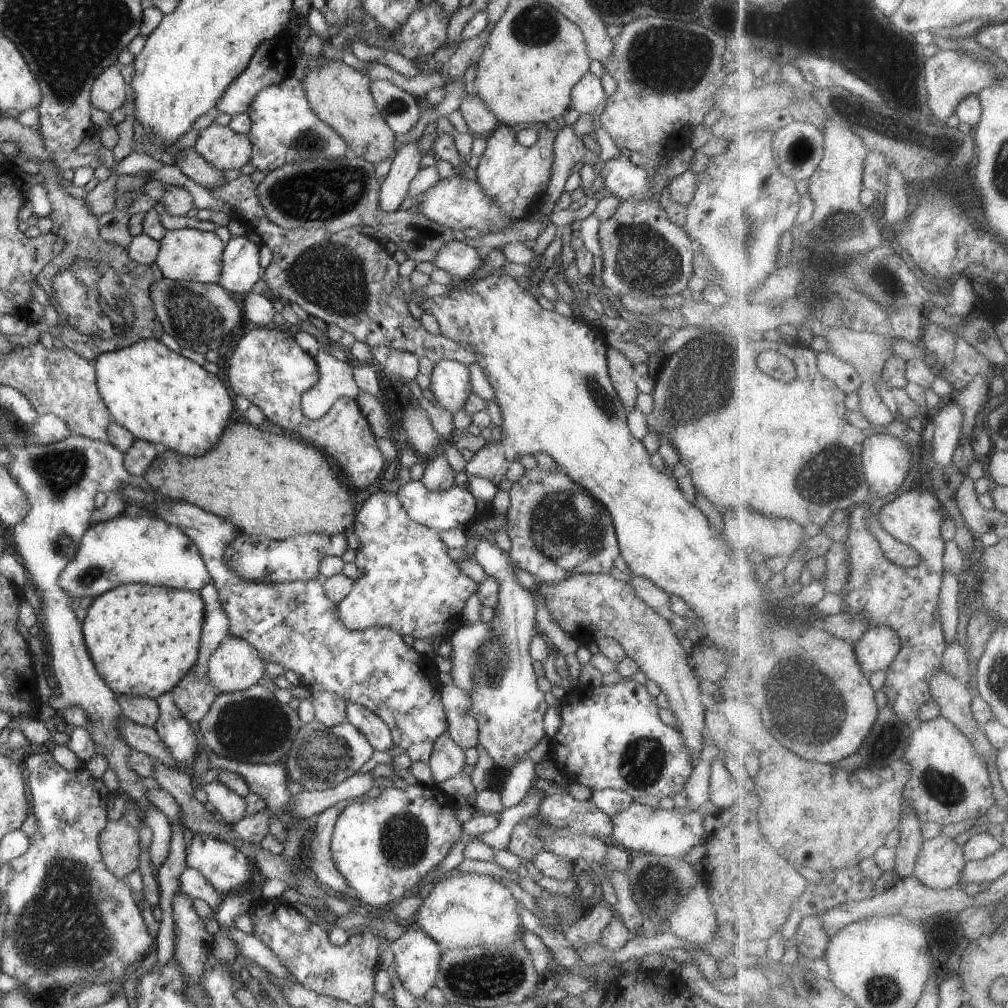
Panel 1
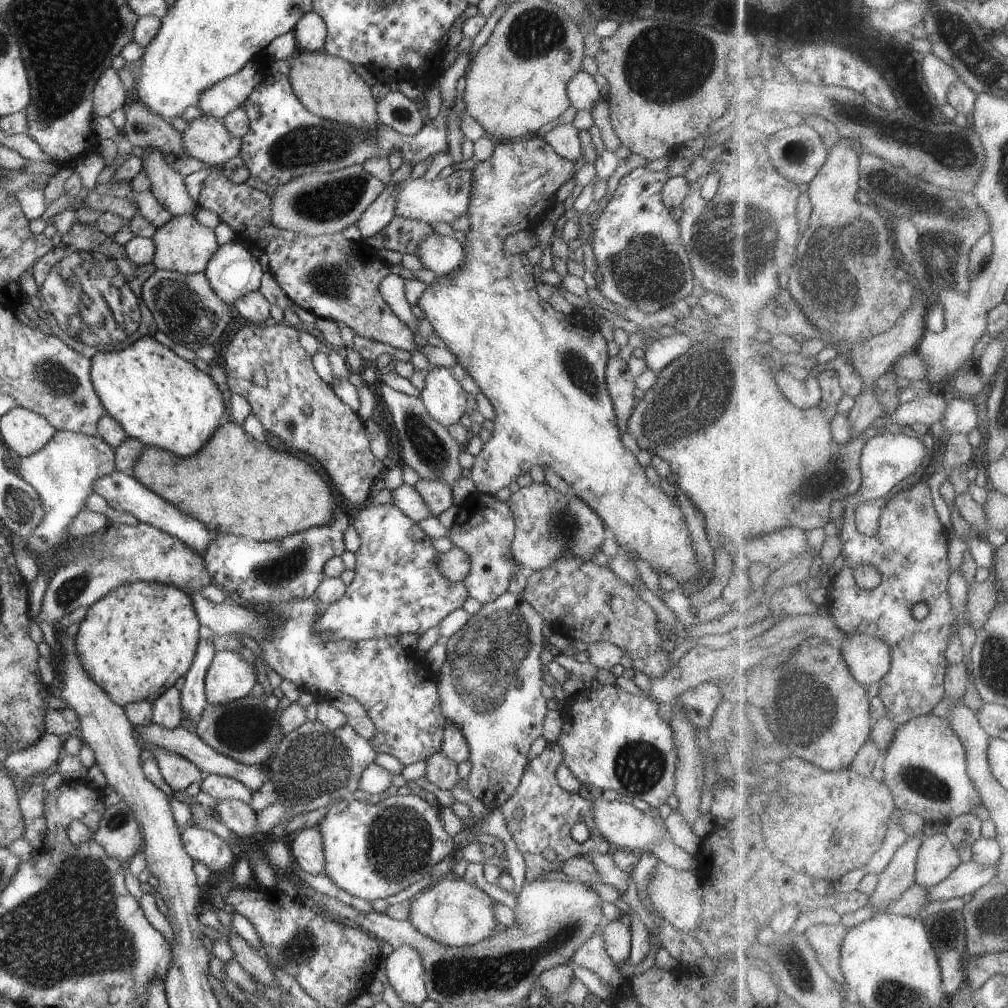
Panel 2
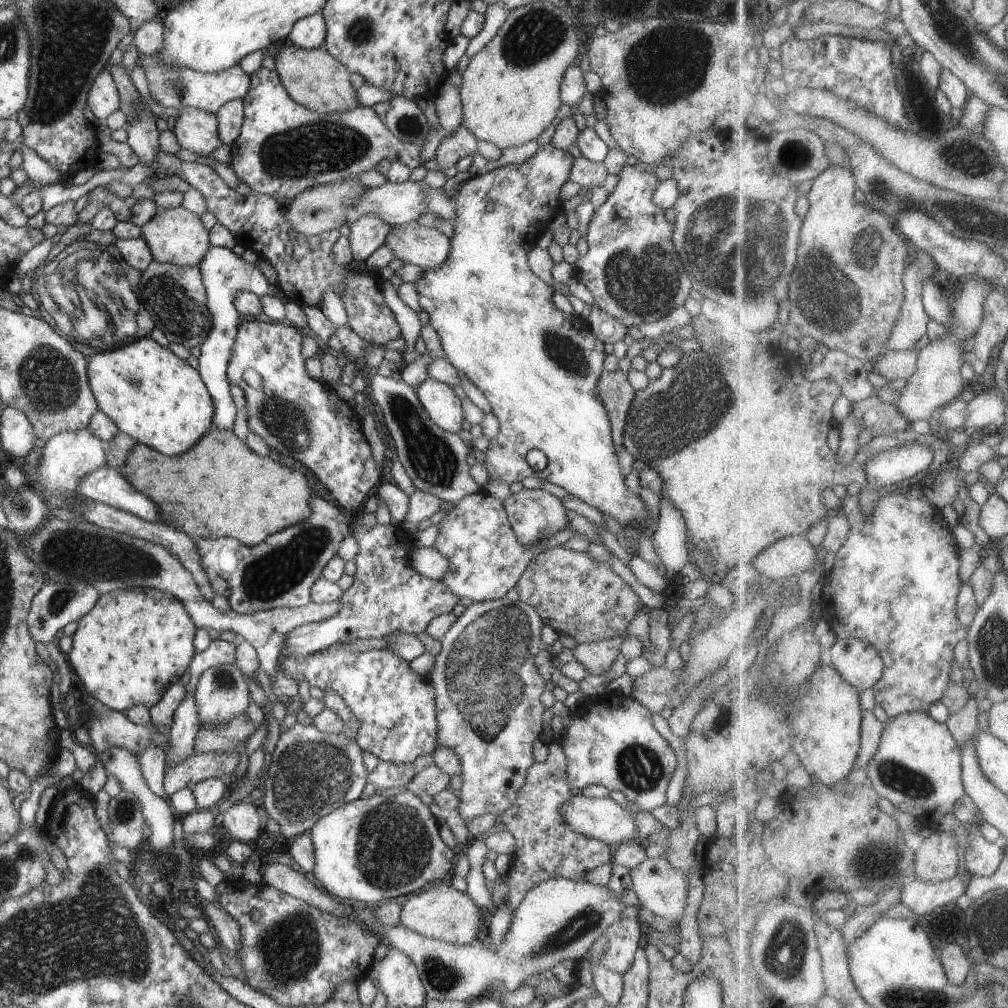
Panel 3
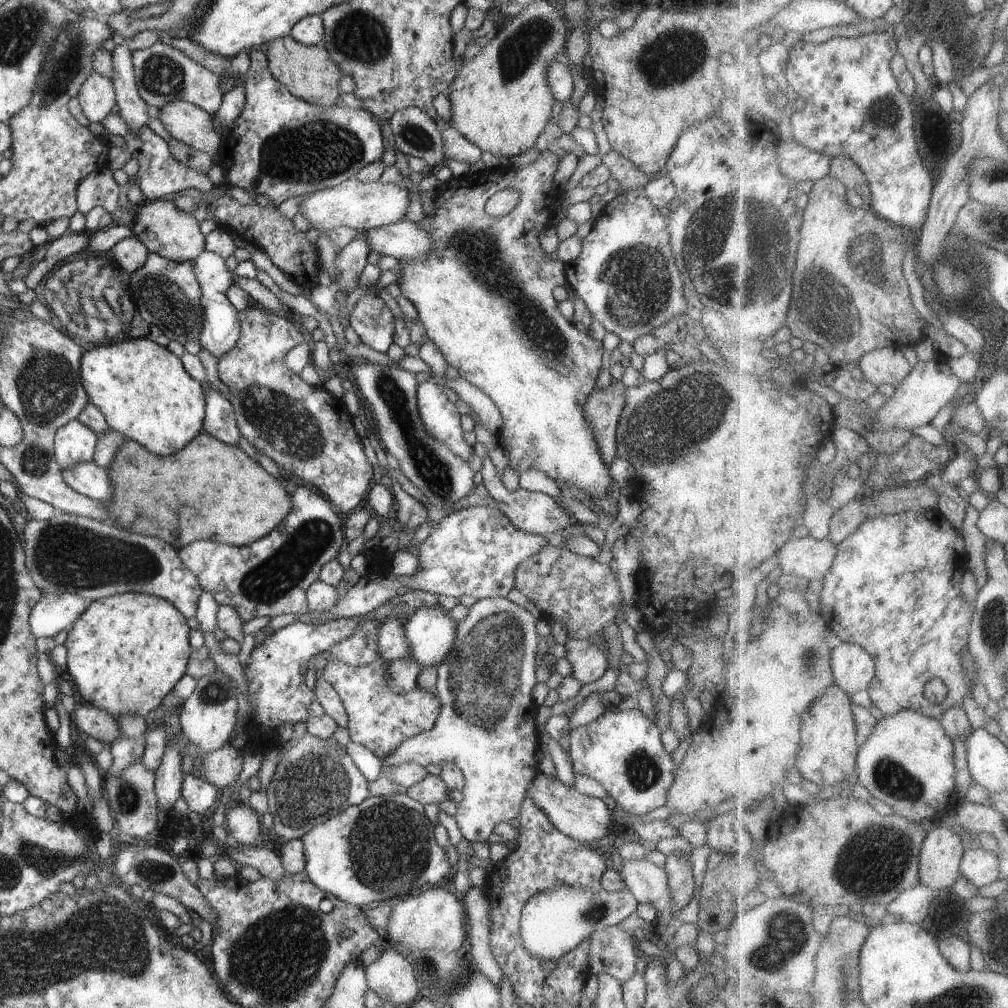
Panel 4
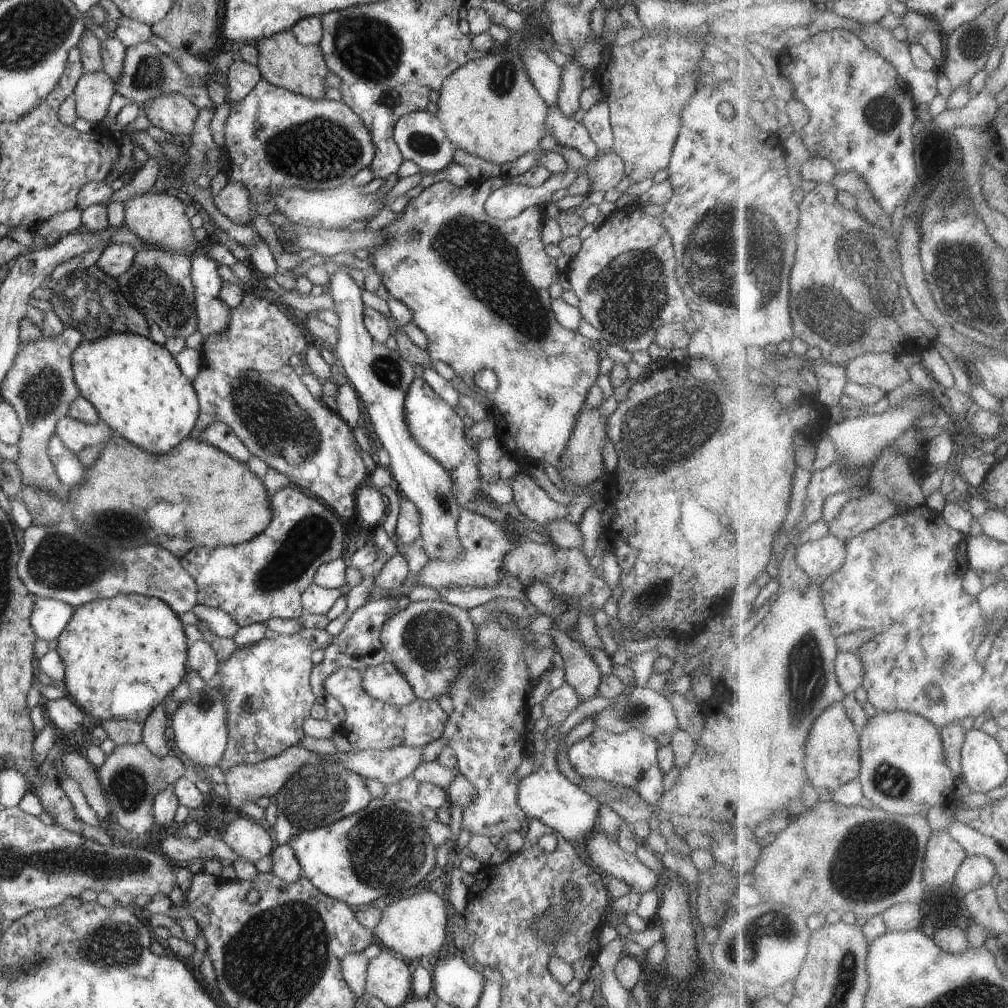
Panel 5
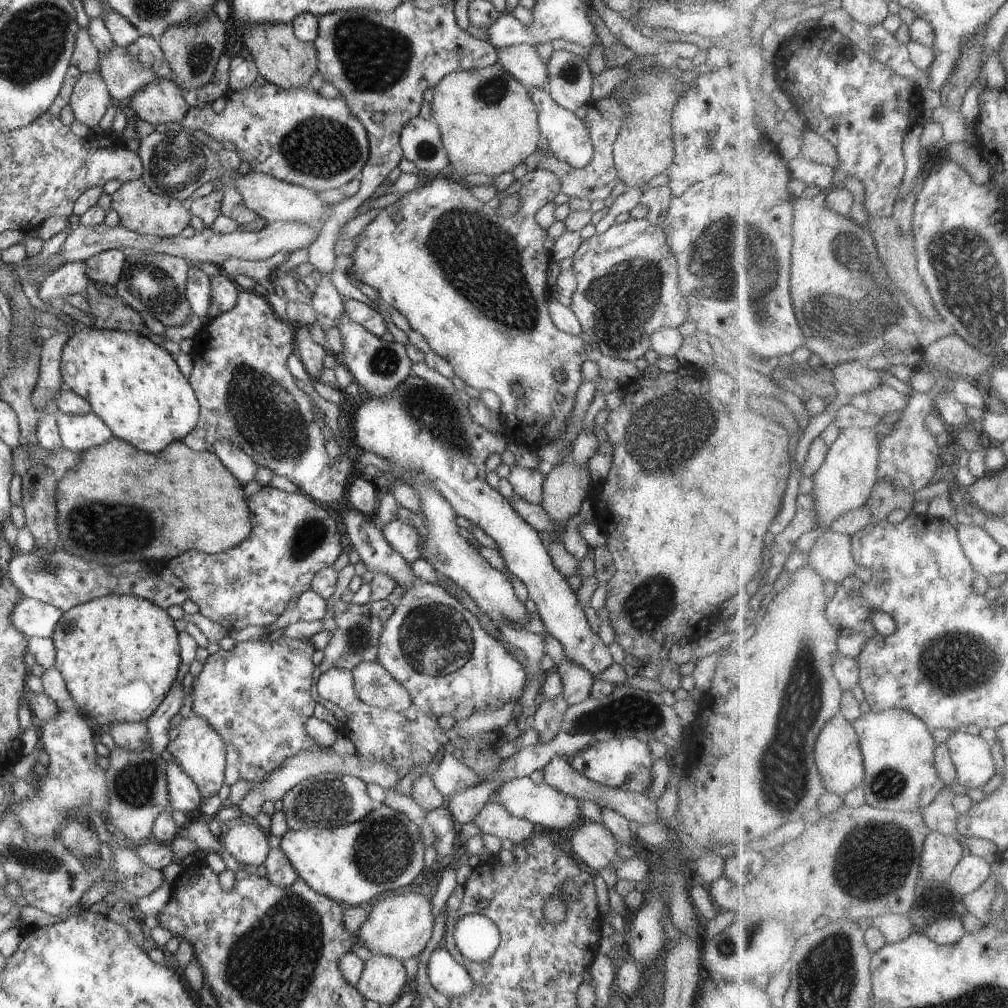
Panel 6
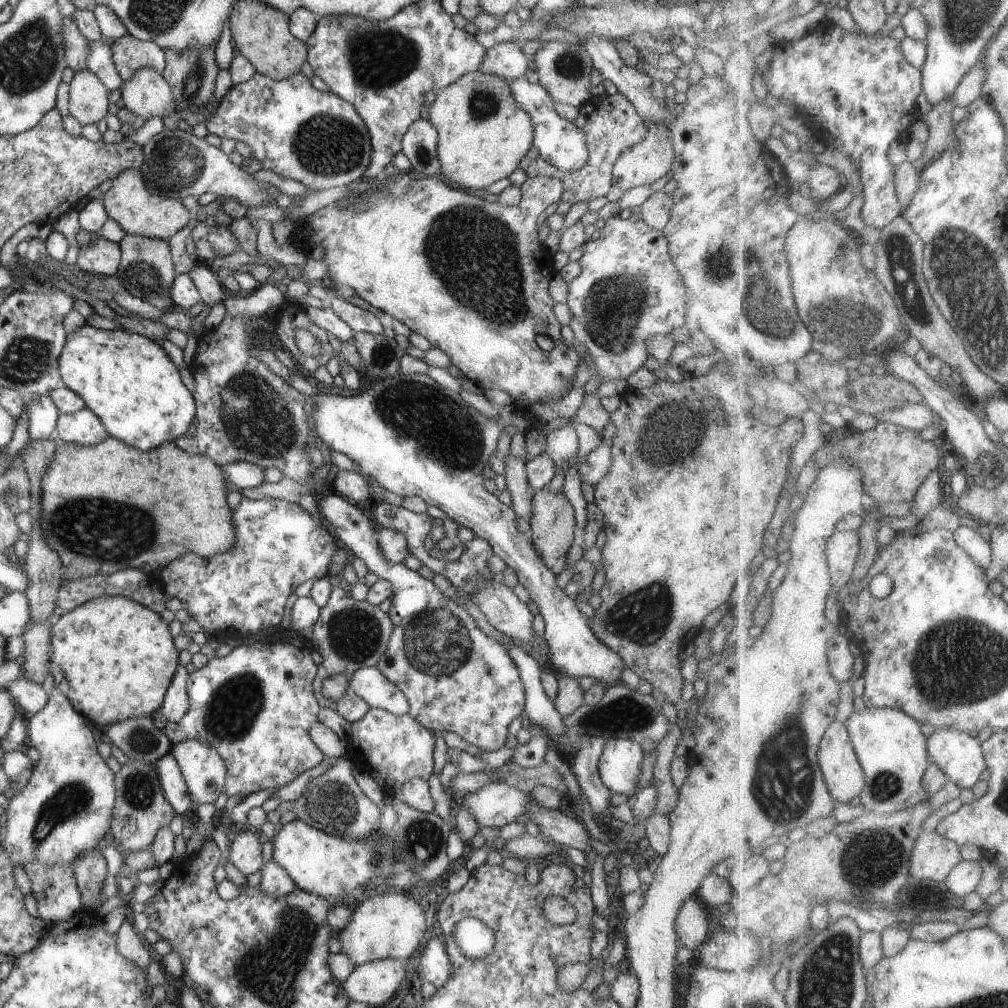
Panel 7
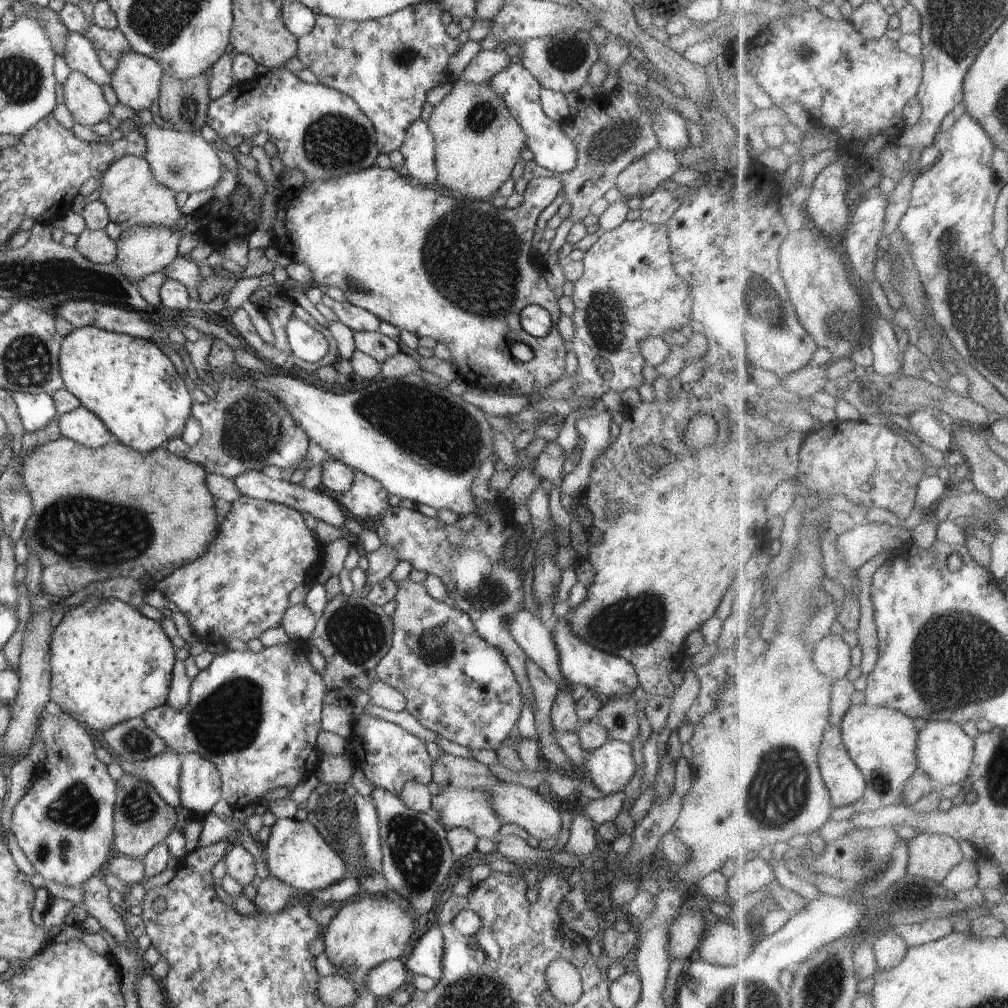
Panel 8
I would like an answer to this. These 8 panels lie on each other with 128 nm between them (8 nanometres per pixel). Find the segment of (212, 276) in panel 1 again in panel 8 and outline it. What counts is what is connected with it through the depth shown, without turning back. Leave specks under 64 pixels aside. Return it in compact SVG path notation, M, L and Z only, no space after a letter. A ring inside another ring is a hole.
M124 155L115 160L98 178L99 201L104 204L109 219L122 230L136 225L172 226L182 215L175 192L156 182L152 169L144 157Z

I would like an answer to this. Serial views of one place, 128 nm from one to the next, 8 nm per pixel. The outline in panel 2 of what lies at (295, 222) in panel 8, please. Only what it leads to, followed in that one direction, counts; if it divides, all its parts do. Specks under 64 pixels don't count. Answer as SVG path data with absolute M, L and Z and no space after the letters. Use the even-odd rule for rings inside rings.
M536 134L524 139L512 139L506 141L496 141L492 156L483 162L477 164L477 167L470 172L472 176L472 190L470 190L470 206L468 208L468 217L470 218L470 230L466 233L466 242L464 242L464 260L460 268L452 270L446 277L437 277L433 284L428 285L424 294L418 300L418 307L424 313L425 318L430 322L434 331L440 339L441 344L445 345L452 354L456 356L458 364L470 374L470 378L478 384L482 394L488 398L494 411L494 431L492 438L483 444L483 450L475 457L474 466L469 470L471 482L476 486L479 494L496 495L496 492L508 488L512 482L516 482L518 477L524 473L530 474L534 466L541 466L554 470L554 474L559 476L570 486L571 493L575 498L584 501L602 520L609 529L623 552L631 550L643 558L651 566L652 570L666 571L672 574L679 582L680 587L687 581L691 581L698 576L700 569L707 570L704 566L699 566L694 558L691 538L688 535L685 518L678 504L678 500L672 500L667 494L662 492L659 487L654 487L648 483L644 468L640 467L636 457L624 446L621 439L621 432L617 427L617 418L611 396L608 394L605 383L605 370L609 359L607 351L607 341L602 337L600 329L594 326L592 320L586 318L586 322L577 322L574 315L567 315L556 311L547 300L543 300L536 291L536 281L534 279L534 269L530 264L528 257L524 253L508 254L504 250L504 240L521 230L534 230L543 218L547 215L550 208L556 203L556 191L562 184L573 178L576 171L576 161L562 158L542 136Z

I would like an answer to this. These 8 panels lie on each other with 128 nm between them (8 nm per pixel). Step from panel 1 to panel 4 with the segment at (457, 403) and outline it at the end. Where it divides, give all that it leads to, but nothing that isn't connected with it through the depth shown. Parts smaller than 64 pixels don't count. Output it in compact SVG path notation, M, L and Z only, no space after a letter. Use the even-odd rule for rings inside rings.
M425 381L417 386L416 406L429 434L468 463L474 454L473 447L463 439L461 415L455 403L450 402L434 382Z

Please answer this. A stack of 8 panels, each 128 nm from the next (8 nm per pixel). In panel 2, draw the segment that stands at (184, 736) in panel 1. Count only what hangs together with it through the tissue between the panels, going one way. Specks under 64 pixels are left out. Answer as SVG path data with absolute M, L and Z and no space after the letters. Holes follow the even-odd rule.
M172 686L168 688L159 698L156 698L152 704L152 723L172 730L180 727L182 724L182 706L181 691Z

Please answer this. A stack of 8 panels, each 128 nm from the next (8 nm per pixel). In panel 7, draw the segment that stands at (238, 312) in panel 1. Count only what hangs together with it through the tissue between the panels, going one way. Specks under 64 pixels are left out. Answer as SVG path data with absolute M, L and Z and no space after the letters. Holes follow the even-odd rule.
M126 233L119 242L121 248L120 266L117 270L118 280L131 295L143 298L146 302L158 307L162 312L180 312L182 308L172 302L169 288L174 282L174 264L170 253L169 242L164 239L145 237Z

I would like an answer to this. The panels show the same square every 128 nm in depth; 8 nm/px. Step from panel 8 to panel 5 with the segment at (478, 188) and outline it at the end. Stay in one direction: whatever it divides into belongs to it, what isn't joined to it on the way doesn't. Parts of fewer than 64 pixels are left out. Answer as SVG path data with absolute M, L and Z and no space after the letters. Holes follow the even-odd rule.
M515 36L515 39L506 46L501 46L495 55L467 62L444 79L439 90L438 111L435 116L444 127L446 138L456 149L502 166L540 148L540 141L547 133L544 123L548 105L534 88L533 82L528 78L524 65L521 63L519 52L527 46L528 44L522 40L521 36Z

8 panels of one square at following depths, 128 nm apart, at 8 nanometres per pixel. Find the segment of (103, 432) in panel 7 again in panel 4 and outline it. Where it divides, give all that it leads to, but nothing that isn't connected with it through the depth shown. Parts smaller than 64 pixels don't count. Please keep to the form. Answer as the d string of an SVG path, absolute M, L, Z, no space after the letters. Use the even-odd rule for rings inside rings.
M77 418L55 432L55 459L61 468L92 461L99 435Z

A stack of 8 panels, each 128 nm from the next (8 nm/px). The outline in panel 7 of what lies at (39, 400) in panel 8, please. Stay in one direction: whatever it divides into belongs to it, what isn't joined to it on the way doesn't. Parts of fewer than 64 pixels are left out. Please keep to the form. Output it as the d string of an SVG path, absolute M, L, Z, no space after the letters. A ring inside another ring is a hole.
M49 395L36 397L28 406L28 432L32 439L55 437L55 428L61 412Z

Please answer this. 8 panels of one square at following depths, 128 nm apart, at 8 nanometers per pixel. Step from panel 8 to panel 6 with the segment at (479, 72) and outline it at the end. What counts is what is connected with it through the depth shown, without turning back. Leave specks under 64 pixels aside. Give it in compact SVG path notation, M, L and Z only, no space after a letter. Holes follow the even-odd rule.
M512 45L497 52L498 66L513 79L519 80L527 89L544 87L548 80L547 64L540 60L536 46Z

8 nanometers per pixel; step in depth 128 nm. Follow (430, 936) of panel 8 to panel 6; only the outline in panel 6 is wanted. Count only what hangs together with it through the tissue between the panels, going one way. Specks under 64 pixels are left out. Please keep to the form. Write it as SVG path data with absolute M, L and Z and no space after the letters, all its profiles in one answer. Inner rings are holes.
M443 946L430 954L426 968L432 986L450 999L466 996L474 988L471 974Z

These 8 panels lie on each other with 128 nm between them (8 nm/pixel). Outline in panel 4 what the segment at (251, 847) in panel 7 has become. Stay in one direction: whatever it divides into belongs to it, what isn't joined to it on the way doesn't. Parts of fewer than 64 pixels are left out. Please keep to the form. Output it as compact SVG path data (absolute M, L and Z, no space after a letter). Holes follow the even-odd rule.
M240 803L229 812L226 812L224 827L229 838L240 845L251 847L267 846L262 840L265 832L263 825L258 820L256 811L248 804Z

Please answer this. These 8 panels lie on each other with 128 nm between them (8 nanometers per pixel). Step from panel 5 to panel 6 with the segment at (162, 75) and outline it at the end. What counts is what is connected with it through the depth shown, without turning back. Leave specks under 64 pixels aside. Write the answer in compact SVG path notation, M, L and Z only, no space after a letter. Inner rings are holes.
M118 45L107 53L99 53L96 72L100 73L108 92L118 101L130 100L146 85L162 79L152 69L134 63L127 56L125 48Z

